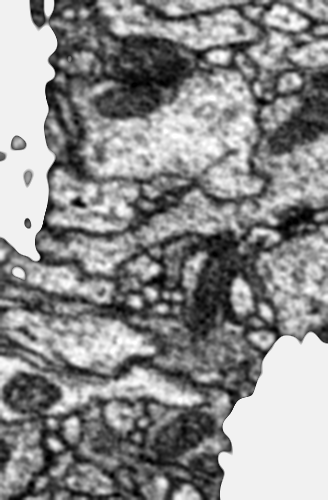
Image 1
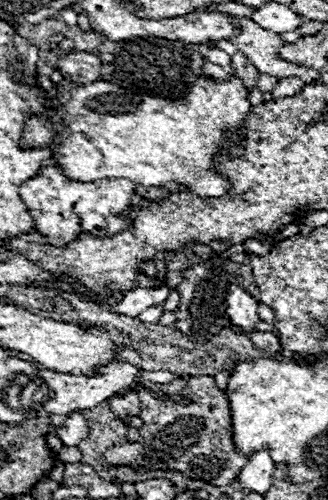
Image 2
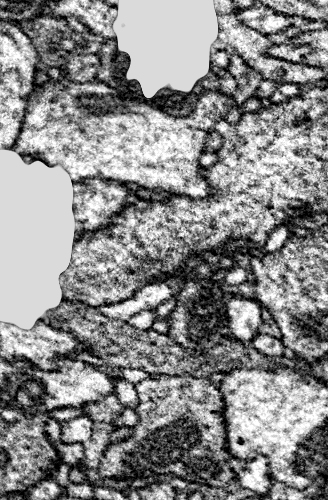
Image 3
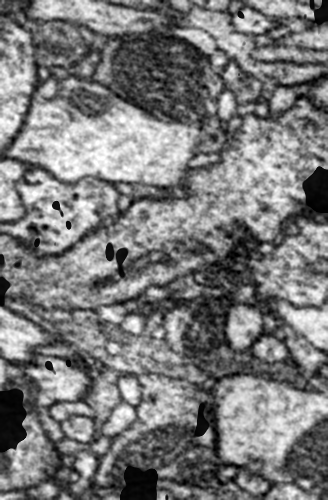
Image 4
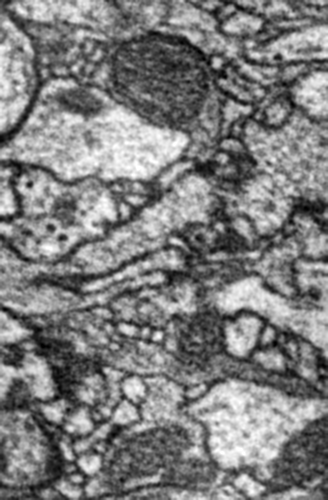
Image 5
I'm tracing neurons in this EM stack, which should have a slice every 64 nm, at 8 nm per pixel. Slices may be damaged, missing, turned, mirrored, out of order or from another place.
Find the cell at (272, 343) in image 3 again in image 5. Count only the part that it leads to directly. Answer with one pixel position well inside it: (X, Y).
(274, 359)

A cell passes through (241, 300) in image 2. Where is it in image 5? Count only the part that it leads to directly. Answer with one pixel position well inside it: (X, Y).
(241, 338)

